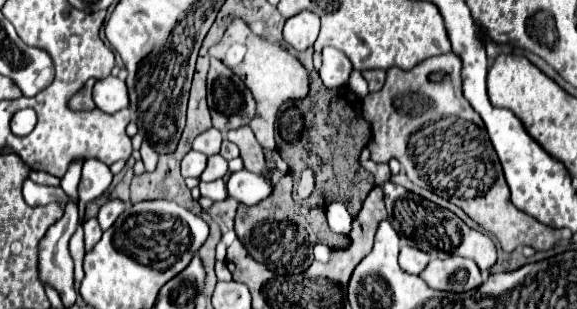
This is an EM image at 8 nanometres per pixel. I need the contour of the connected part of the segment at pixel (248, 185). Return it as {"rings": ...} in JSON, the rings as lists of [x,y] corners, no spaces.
{"rings":[[[246,169],[232,173],[226,187],[228,187],[230,197],[246,207],[256,205],[260,199],[266,199],[272,191],[264,175],[254,175]]]}

